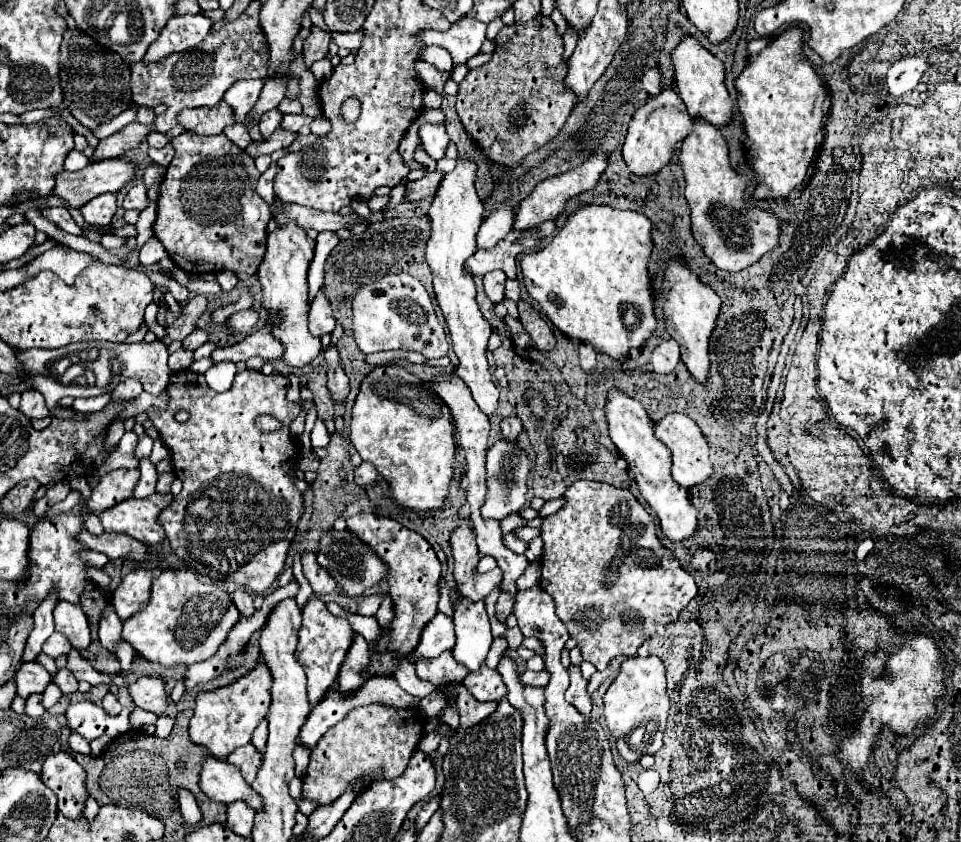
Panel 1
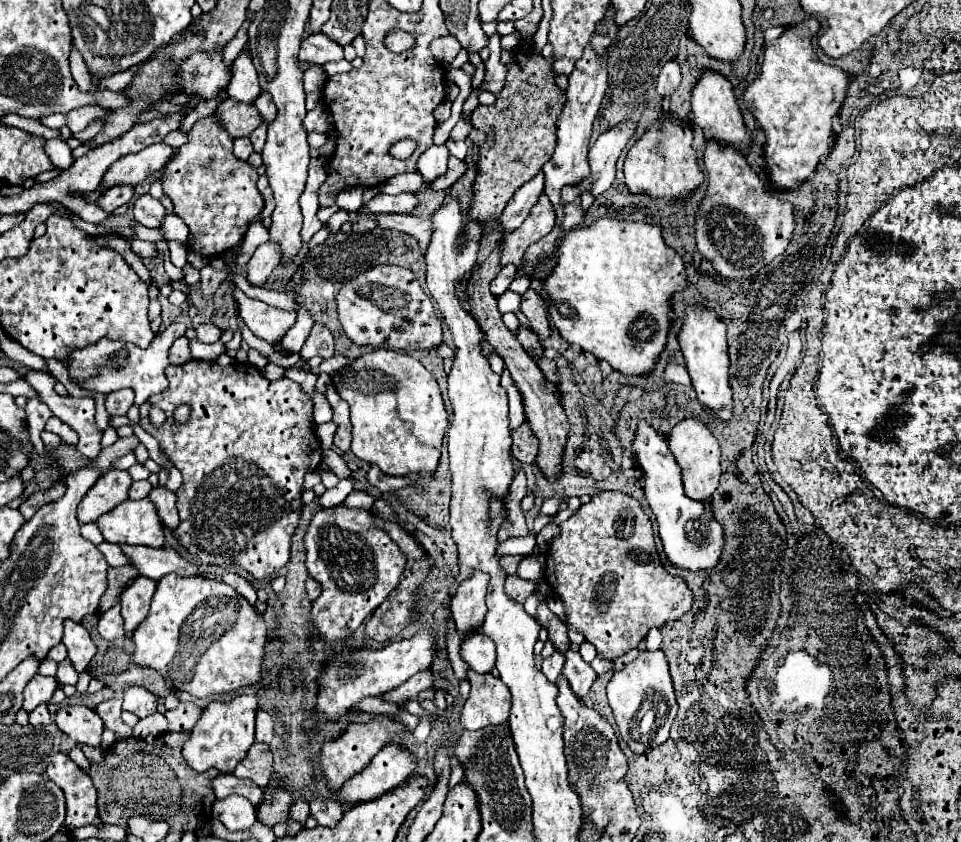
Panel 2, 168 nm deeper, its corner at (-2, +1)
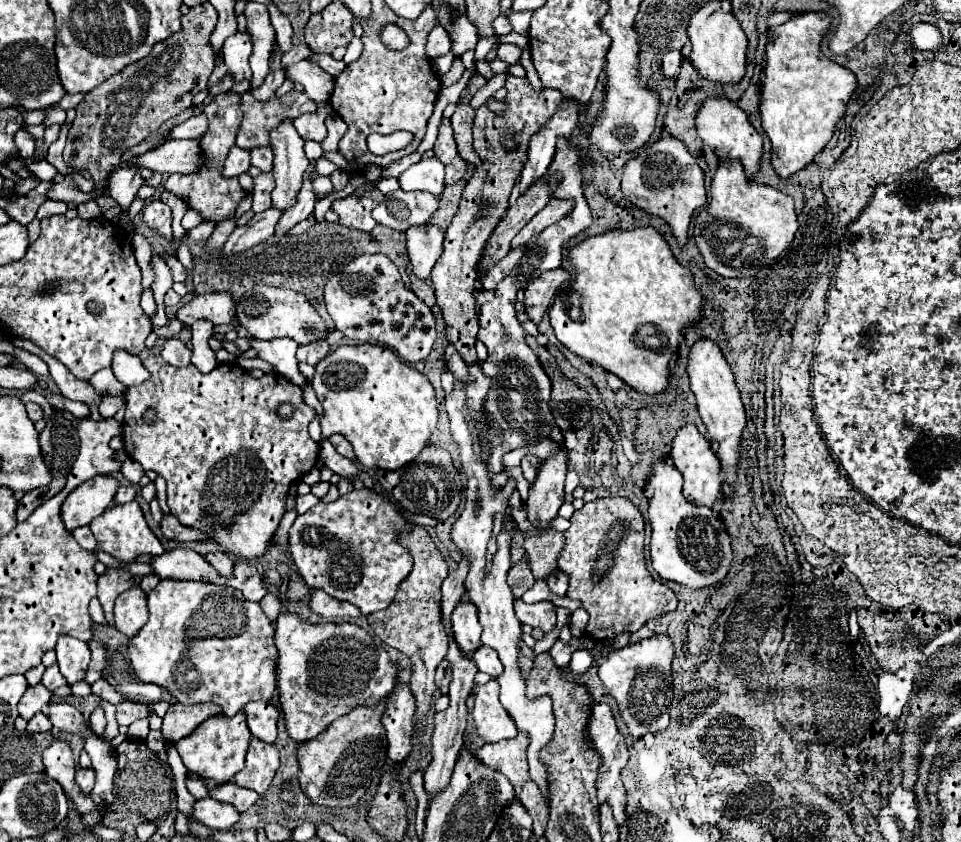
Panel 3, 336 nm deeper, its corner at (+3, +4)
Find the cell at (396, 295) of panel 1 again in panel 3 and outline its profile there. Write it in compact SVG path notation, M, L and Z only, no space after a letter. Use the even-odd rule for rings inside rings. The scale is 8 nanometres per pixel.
M364 254L332 274L324 288L324 302L336 328L350 340L392 348L412 364L424 360L434 346L436 326L430 308L406 288L398 266L384 254Z

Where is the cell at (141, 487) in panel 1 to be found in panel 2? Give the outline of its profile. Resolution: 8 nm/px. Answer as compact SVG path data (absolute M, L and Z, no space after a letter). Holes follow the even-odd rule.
M135 481L129 489L129 499L143 499L149 495L149 491L151 491L149 481Z

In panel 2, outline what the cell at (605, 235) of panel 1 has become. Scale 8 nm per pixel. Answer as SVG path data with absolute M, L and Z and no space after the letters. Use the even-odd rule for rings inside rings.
M599 219L591 227L569 231L559 245L557 267L549 279L545 279L549 315L561 337L571 345L579 345L583 351L593 353L597 359L607 361L623 375L649 375L655 369L655 363L667 345L671 297L685 287L687 275L683 259L665 245L661 227L615 219Z

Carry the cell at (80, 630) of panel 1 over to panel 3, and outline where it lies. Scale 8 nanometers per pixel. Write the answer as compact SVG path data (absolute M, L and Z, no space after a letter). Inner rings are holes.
M62 634L56 644L58 654L58 666L62 676L68 680L68 684L80 682L84 678L84 672L90 662L90 648L84 640L78 640L74 636Z

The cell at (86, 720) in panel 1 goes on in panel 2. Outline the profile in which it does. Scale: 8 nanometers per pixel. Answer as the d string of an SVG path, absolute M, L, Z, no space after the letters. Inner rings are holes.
M65 705L59 709L59 717L55 715L57 727L69 735L79 745L91 745L101 747L101 733L103 733L103 721L101 717L87 709L85 705Z

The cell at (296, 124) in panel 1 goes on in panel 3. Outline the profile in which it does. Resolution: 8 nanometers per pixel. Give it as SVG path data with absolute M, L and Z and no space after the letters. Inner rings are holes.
M320 102L318 104L318 110L312 112L312 114L302 114L294 120L294 126L298 130L298 134L304 138L304 140L316 140L316 142L322 142L326 138L326 124L324 120L332 114L332 106L328 102Z

